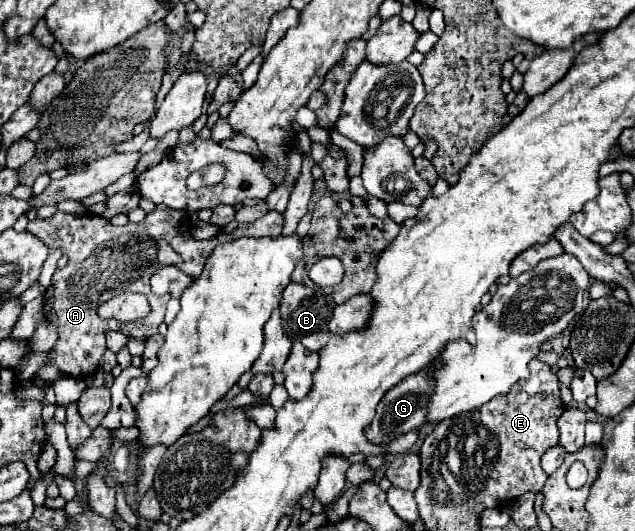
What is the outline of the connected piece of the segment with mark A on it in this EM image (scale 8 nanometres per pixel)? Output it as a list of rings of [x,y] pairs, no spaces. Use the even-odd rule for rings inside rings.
[[[157,205],[151,213],[147,213],[145,221],[129,223],[125,227],[113,227],[109,221],[103,221],[97,215],[73,217],[71,213],[57,211],[49,219],[29,221],[27,231],[37,235],[47,247],[63,249],[69,257],[65,269],[55,271],[49,289],[45,291],[45,317],[59,331],[59,341],[51,349],[51,359],[47,365],[53,365],[75,379],[87,379],[97,371],[99,361],[105,353],[105,331],[115,329],[123,331],[127,337],[149,339],[157,333],[157,327],[163,323],[165,305],[169,297],[157,297],[151,293],[149,279],[151,275],[167,265],[177,265],[189,277],[199,277],[203,265],[215,245],[235,241],[235,237],[279,237],[283,229],[283,215],[277,211],[269,211],[265,217],[255,223],[241,223],[235,231],[217,235],[209,241],[197,241],[191,235],[191,223],[187,213],[179,213],[175,209],[167,209],[165,205]],[[119,293],[149,293],[151,313],[139,321],[115,321],[101,319],[97,315],[97,307]]]

